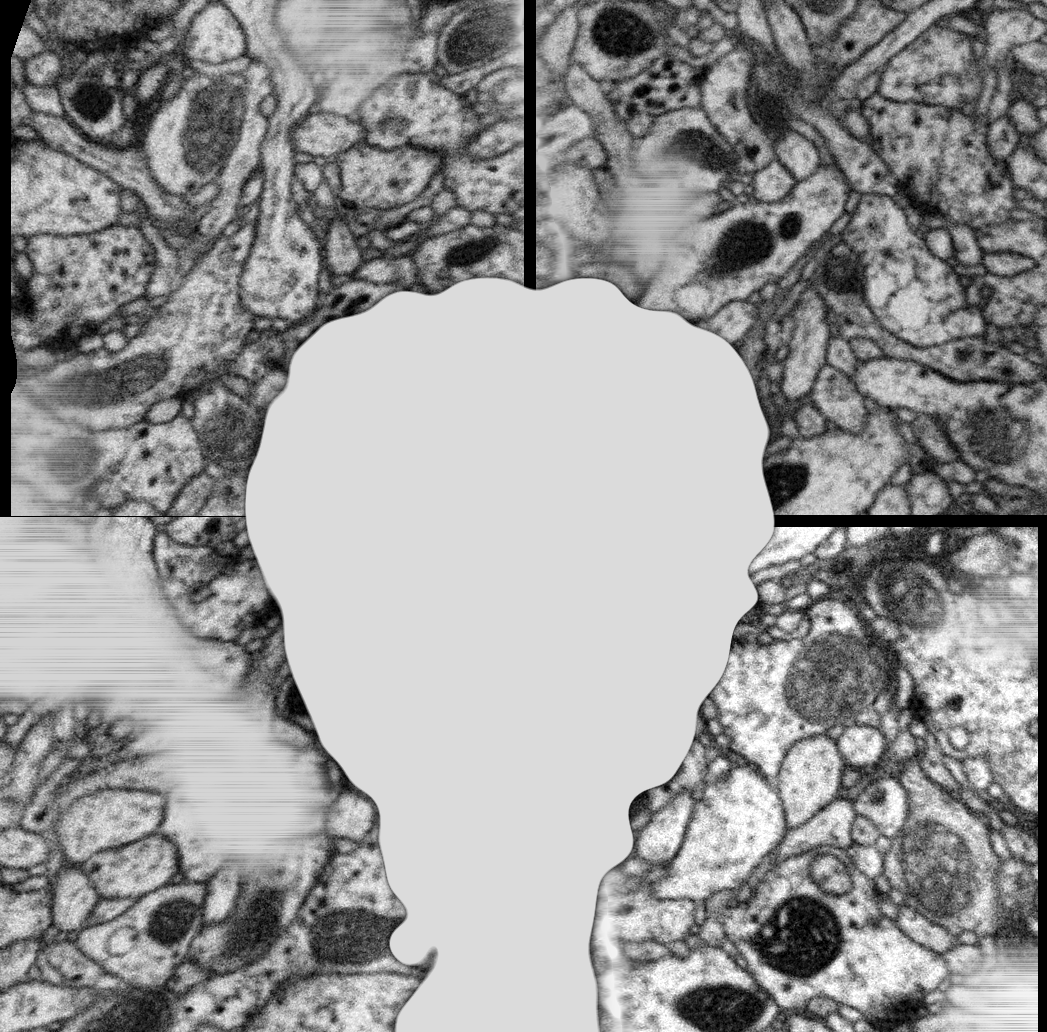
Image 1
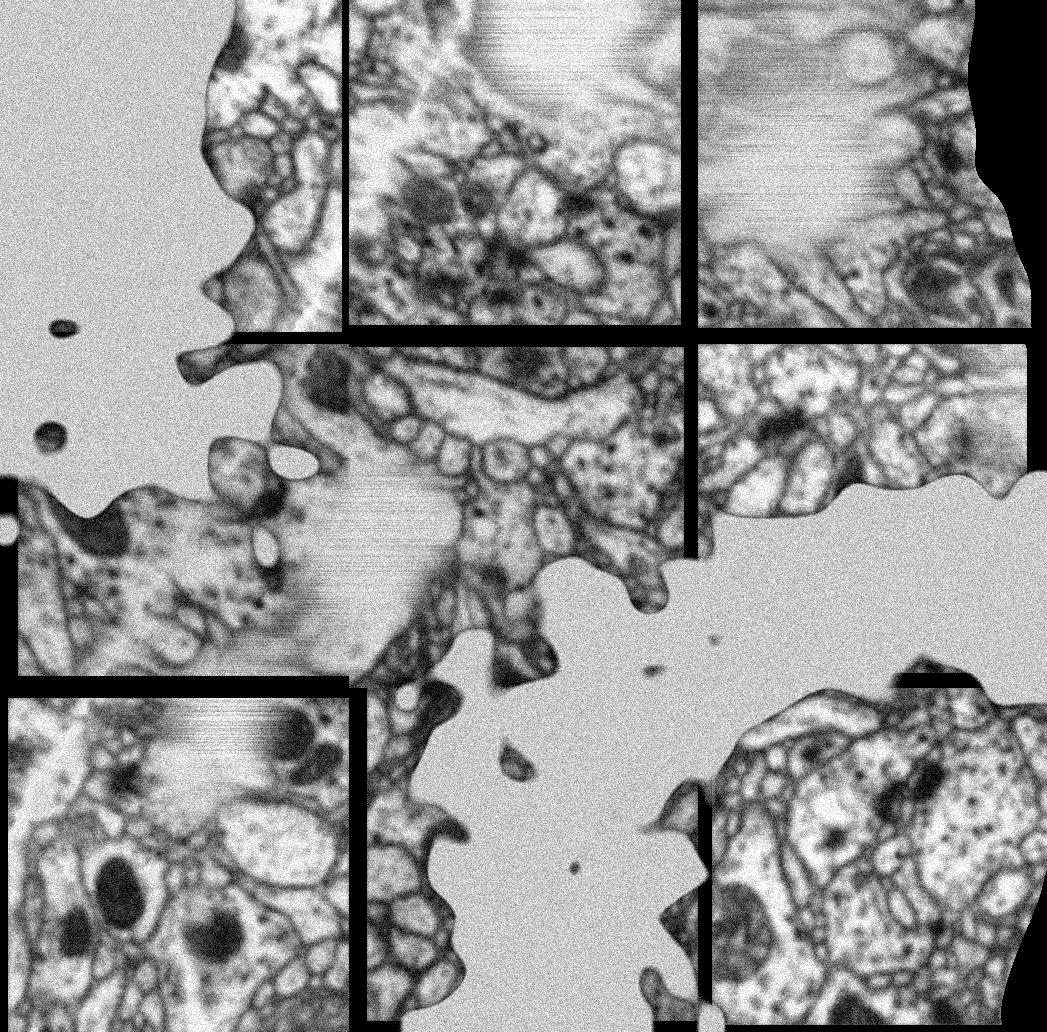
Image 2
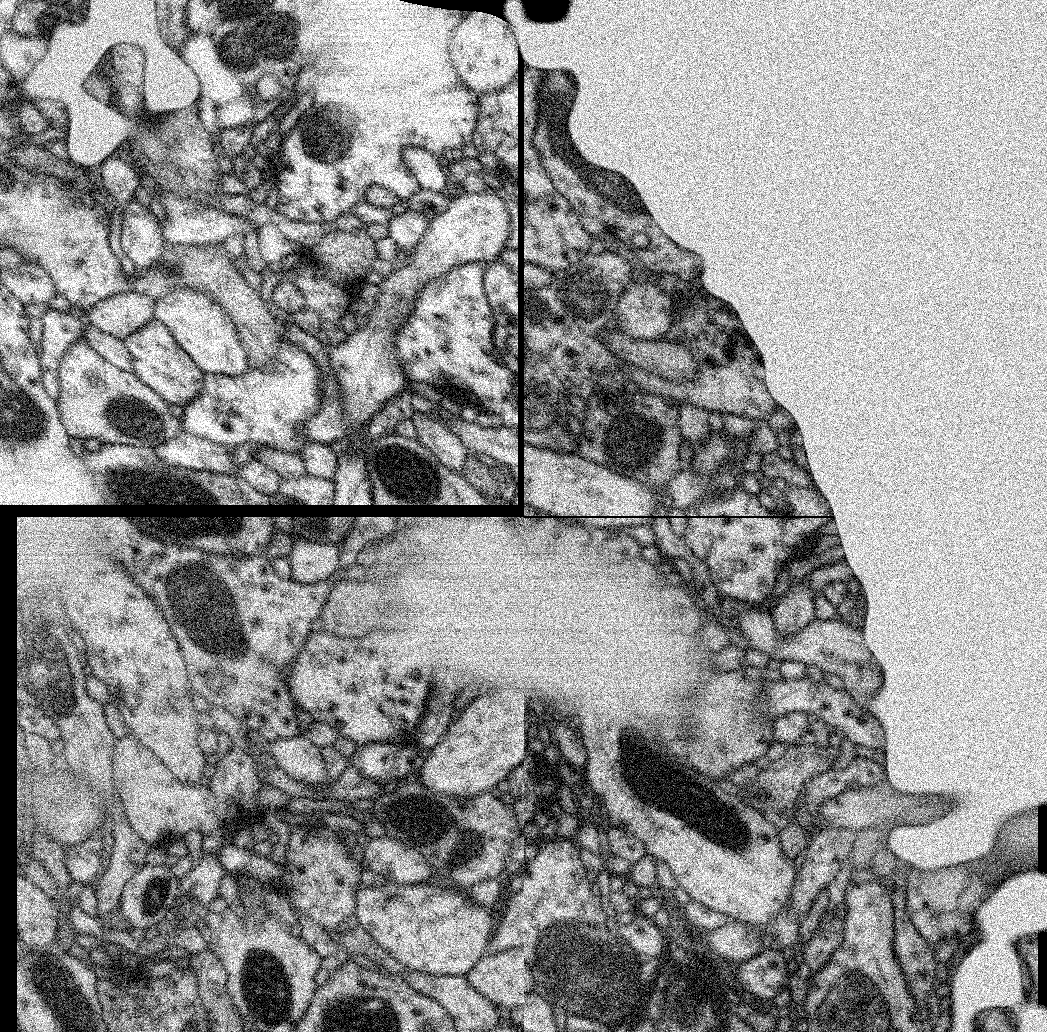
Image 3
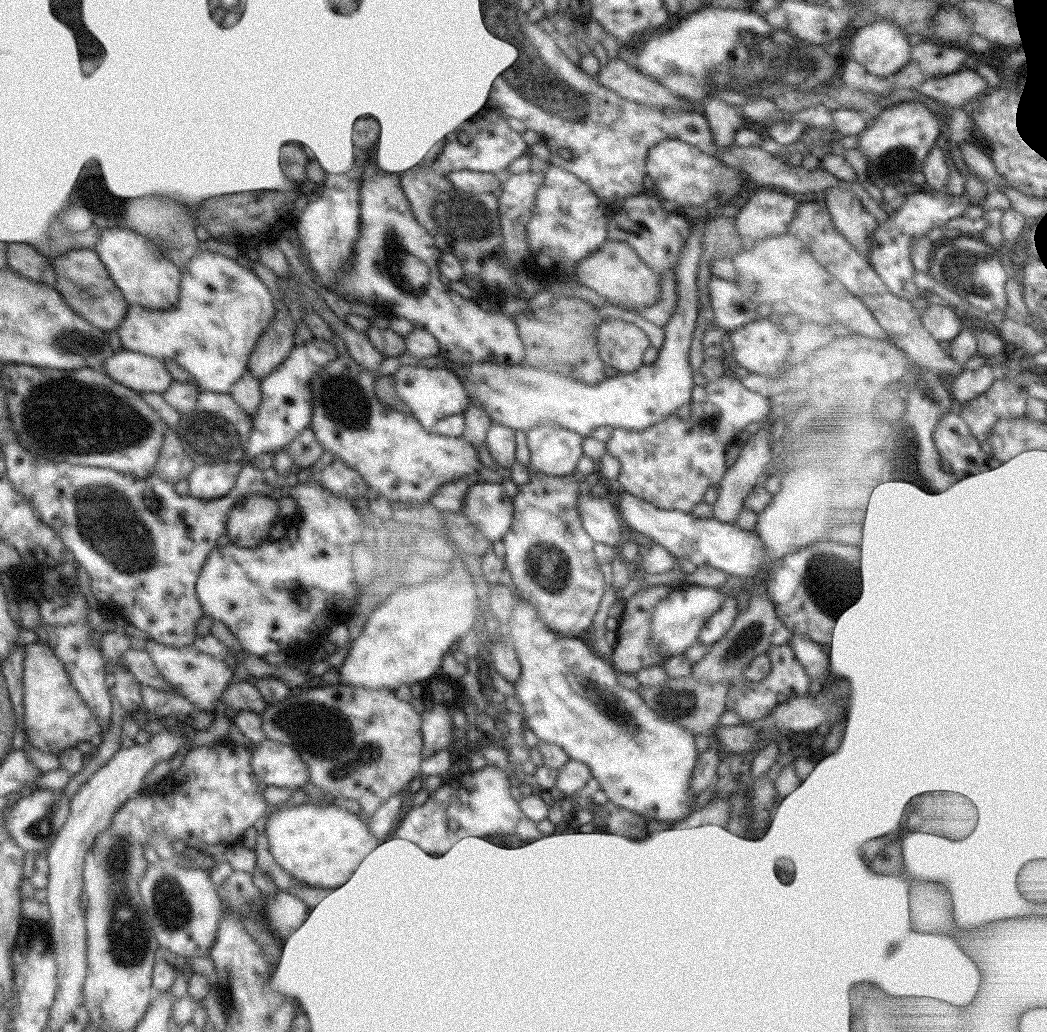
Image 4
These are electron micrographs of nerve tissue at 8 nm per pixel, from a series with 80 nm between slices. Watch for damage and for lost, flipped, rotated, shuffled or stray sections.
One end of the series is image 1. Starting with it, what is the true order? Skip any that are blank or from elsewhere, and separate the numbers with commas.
1, 3, 2, 4

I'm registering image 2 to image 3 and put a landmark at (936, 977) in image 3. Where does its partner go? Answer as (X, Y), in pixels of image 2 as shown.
(819, 903)

